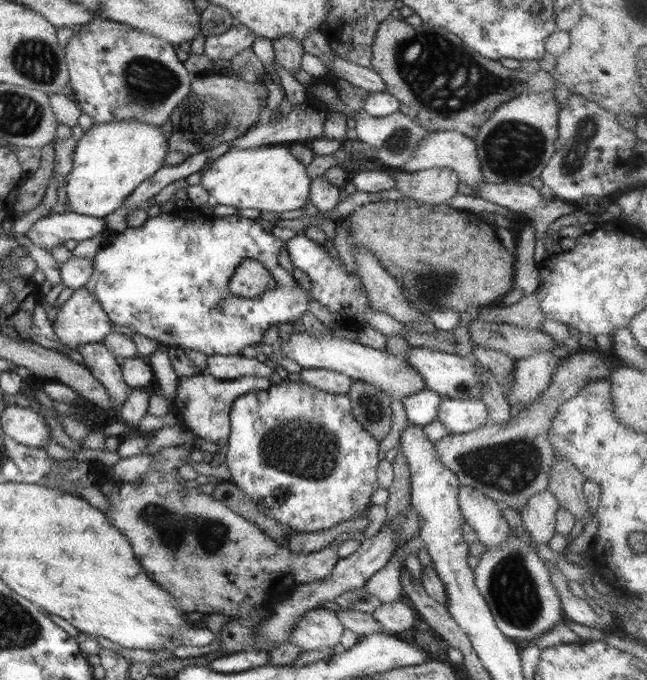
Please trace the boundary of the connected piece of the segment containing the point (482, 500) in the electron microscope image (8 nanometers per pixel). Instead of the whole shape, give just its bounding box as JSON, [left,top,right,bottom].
[457,485,514,548]

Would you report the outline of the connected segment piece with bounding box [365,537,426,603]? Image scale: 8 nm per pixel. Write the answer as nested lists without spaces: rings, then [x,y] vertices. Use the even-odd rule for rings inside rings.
[[[418,537],[411,539],[402,548],[398,548],[395,554],[387,562],[387,565],[374,573],[366,581],[366,588],[370,594],[374,594],[382,603],[391,603],[405,598],[403,586],[400,582],[399,568],[404,564],[404,560],[409,553],[417,552],[425,548],[424,540]]]

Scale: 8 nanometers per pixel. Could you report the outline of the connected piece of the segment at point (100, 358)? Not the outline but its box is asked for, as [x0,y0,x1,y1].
[77,342,132,406]

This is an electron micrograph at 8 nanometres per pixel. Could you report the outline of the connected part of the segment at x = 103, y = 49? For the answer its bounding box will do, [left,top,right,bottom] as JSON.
[64,16,194,127]

